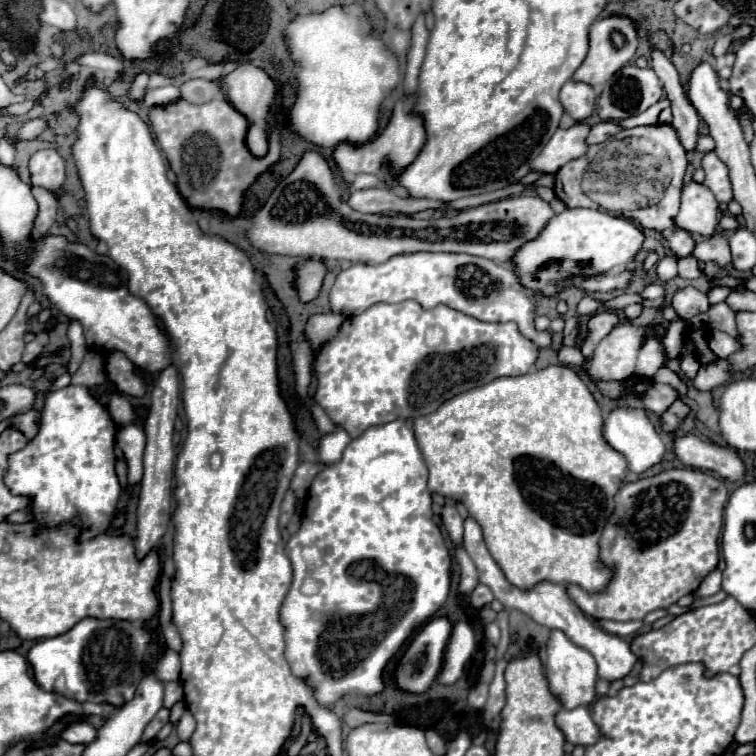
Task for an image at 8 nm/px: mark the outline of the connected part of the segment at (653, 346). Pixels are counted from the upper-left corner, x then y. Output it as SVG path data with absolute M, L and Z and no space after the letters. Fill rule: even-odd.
M655 338L647 340L639 352L637 358L637 366L633 376L635 378L643 378L643 380L651 380L655 376L655 372L665 364L665 352L663 352L663 344L657 342Z

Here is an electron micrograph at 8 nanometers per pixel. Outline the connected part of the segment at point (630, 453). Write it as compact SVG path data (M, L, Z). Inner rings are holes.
M613 408L603 420L603 438L613 450L625 456L627 466L633 472L645 472L653 464L661 462L665 454L665 446L643 408Z

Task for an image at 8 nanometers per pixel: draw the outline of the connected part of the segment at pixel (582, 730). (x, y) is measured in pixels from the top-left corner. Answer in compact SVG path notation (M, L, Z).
M579 706L575 710L559 710L555 716L555 724L563 732L565 740L571 744L595 744L601 736L587 706Z

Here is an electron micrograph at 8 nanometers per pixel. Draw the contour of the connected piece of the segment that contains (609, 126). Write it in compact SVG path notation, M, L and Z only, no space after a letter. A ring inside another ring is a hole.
M599 122L591 128L589 136L587 136L587 144L601 144L605 142L607 138L615 136L621 128L615 124L615 122Z

